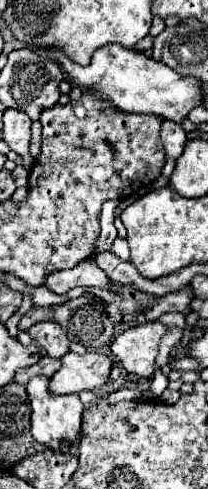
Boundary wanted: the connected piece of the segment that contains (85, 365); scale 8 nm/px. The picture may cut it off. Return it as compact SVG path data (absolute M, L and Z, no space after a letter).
M66 353L62 357L62 367L50 379L50 393L68 395L80 391L92 391L108 383L112 359L102 353Z

